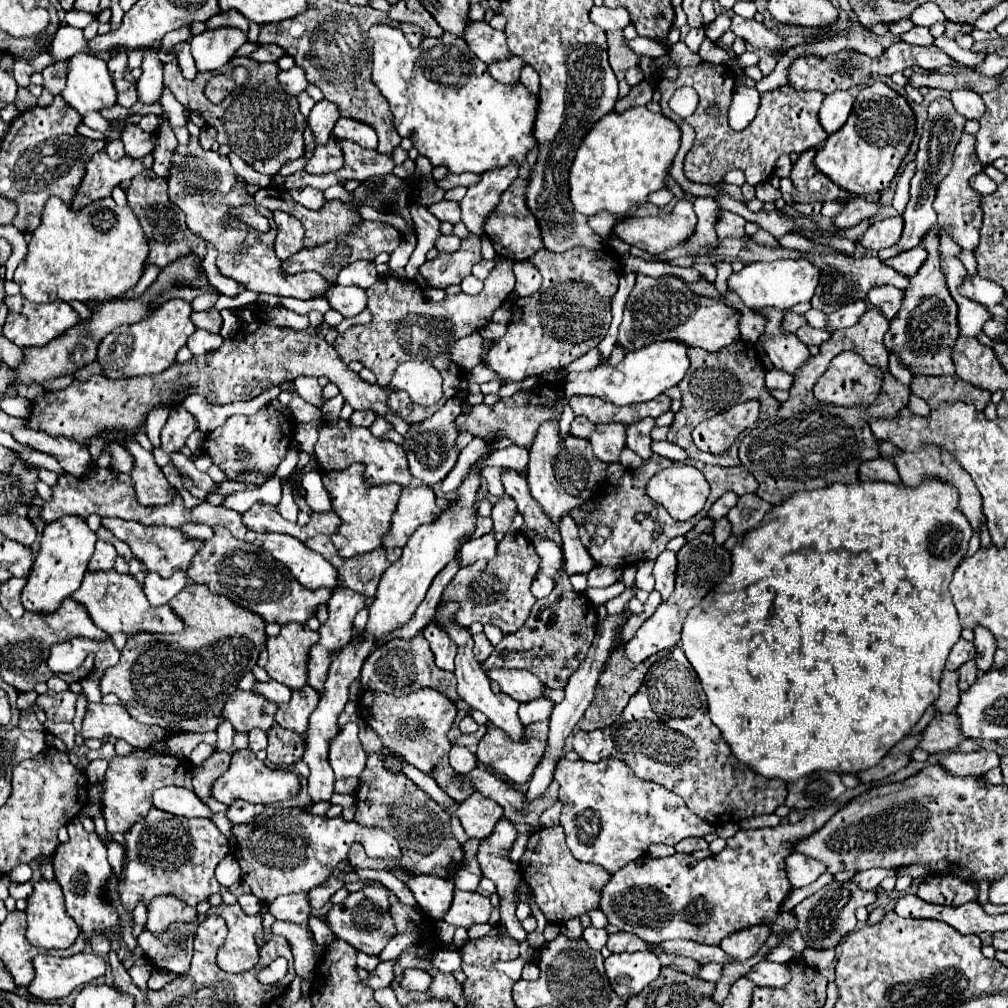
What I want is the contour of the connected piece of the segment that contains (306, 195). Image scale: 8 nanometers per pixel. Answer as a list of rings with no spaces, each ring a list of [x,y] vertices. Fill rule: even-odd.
[[[299,188],[299,190],[291,190],[291,196],[297,204],[309,208],[309,210],[321,210],[321,206],[325,204],[325,196],[321,190],[317,188]]]

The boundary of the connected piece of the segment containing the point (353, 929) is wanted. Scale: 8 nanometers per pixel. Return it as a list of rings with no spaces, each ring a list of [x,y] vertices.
[[[373,882],[361,888],[359,890],[359,922],[355,918],[355,912],[357,912],[355,908],[347,908],[345,904],[335,904],[329,910],[329,922],[327,922],[329,928],[333,930],[335,936],[349,942],[357,952],[379,956],[385,944],[391,940],[391,936],[397,934],[397,928],[393,926],[393,918],[389,914],[389,890],[379,882]]]

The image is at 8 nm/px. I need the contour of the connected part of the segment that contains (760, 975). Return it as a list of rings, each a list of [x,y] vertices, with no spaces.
[[[759,962],[745,976],[757,986],[771,986],[771,988],[785,986],[785,982],[789,982],[787,966],[777,962]]]

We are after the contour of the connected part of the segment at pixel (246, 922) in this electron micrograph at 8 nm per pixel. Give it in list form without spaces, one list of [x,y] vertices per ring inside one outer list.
[[[239,904],[211,906],[207,914],[219,914],[229,928],[225,944],[217,950],[217,966],[225,972],[245,972],[259,960],[255,934],[261,932],[261,916],[247,916]]]

